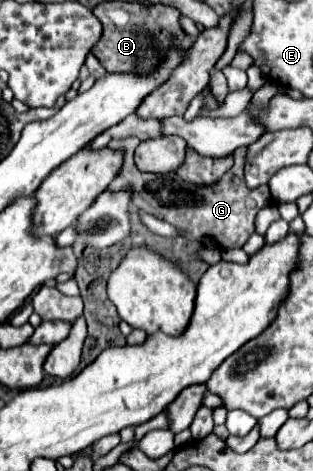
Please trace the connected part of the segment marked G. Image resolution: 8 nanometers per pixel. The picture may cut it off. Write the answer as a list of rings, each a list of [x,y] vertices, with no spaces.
[[[126,137],[124,141],[110,141],[110,149],[126,149],[126,161],[120,171],[120,175],[112,181],[110,189],[118,191],[124,187],[132,187],[132,205],[136,205],[140,211],[146,211],[158,219],[168,221],[174,225],[184,239],[200,241],[204,237],[214,239],[224,249],[242,247],[248,237],[254,233],[254,219],[258,211],[272,203],[270,189],[266,185],[258,189],[248,189],[244,183],[244,157],[246,147],[240,147],[234,151],[234,165],[232,169],[210,187],[192,187],[180,181],[178,175],[154,175],[154,173],[142,173],[136,169],[132,161],[132,137]]]

